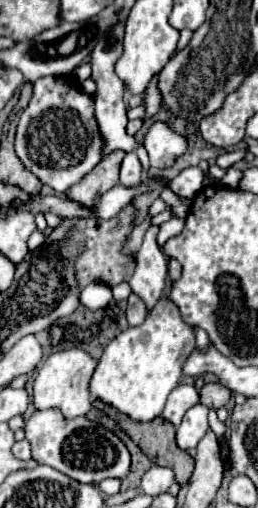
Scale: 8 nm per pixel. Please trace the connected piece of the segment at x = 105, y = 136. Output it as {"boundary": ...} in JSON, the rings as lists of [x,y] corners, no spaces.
{"boundary":[[[117,25],[109,37],[105,37],[101,43],[95,45],[93,53],[91,53],[91,65],[93,65],[93,79],[97,83],[97,93],[95,93],[95,119],[101,131],[101,139],[103,139],[103,155],[109,155],[115,149],[125,149],[125,151],[133,151],[135,147],[135,137],[127,135],[127,109],[123,103],[123,83],[121,79],[115,75],[113,65],[115,61],[121,57],[123,51],[123,27]]]}

